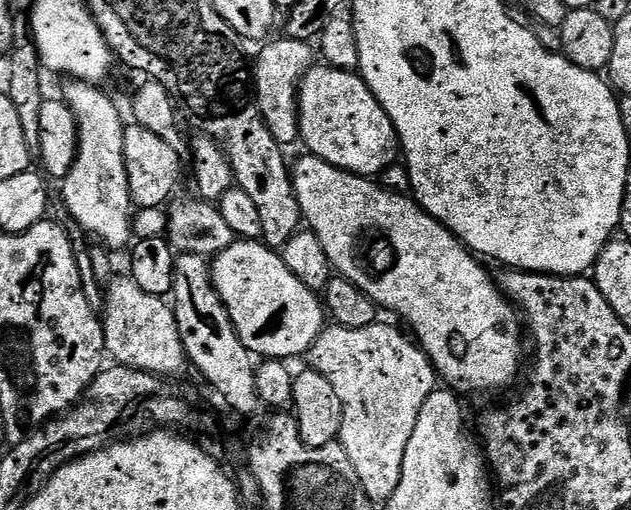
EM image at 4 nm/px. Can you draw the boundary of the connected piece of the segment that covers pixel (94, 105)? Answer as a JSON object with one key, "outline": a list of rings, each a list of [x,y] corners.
{"outline":[[[74,80],[66,84],[65,101],[79,125],[79,151],[73,168],[61,182],[65,204],[77,224],[92,239],[100,238],[104,247],[112,251],[122,246],[130,247],[133,242],[133,203],[129,192],[129,176],[125,172],[125,121],[119,115],[114,100],[103,88]]]}

